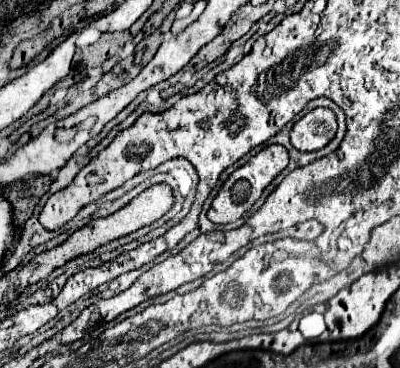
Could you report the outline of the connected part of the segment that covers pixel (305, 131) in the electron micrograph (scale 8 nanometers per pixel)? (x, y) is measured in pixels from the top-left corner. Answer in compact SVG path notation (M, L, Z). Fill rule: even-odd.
M316 108L294 124L290 140L300 152L314 152L324 148L336 136L336 128L336 114L330 108Z

